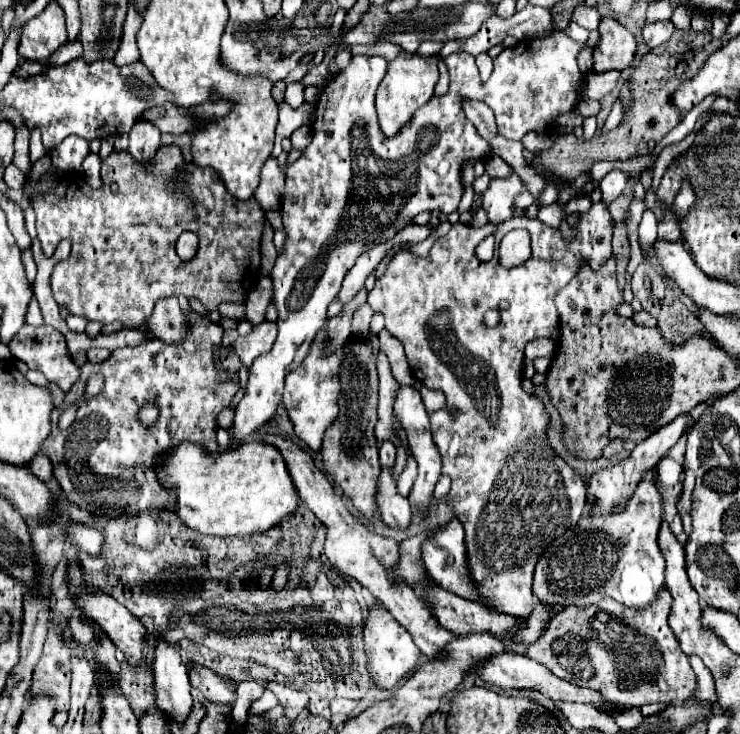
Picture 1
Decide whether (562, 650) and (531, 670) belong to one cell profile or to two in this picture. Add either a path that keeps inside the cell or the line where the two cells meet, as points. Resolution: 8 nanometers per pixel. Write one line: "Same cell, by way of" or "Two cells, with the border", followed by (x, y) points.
Two cells, with the border (510, 652), (529, 656), (536, 660), (536, 662), (547, 666), (550, 672), (553, 672), (556, 676), (581, 687), (593, 688), (598, 692)

